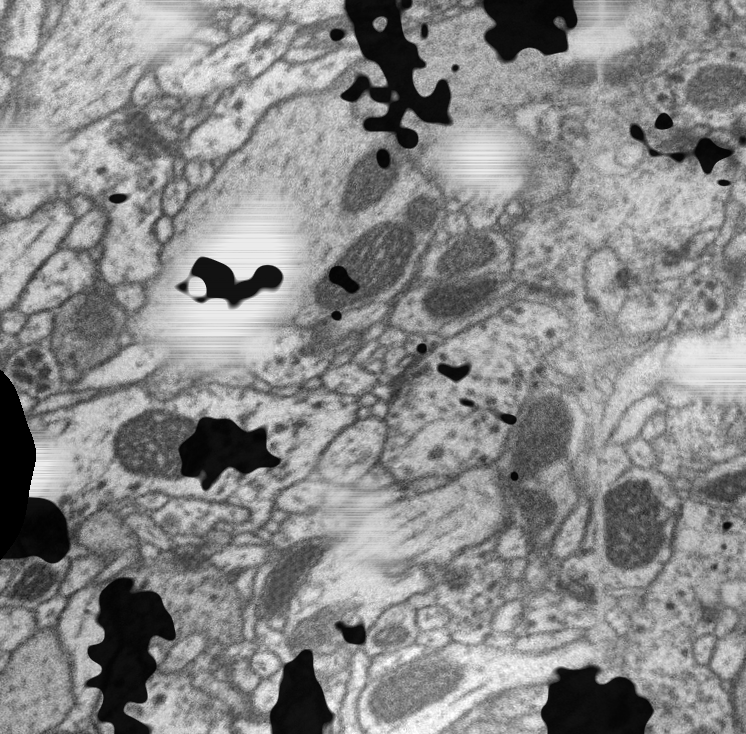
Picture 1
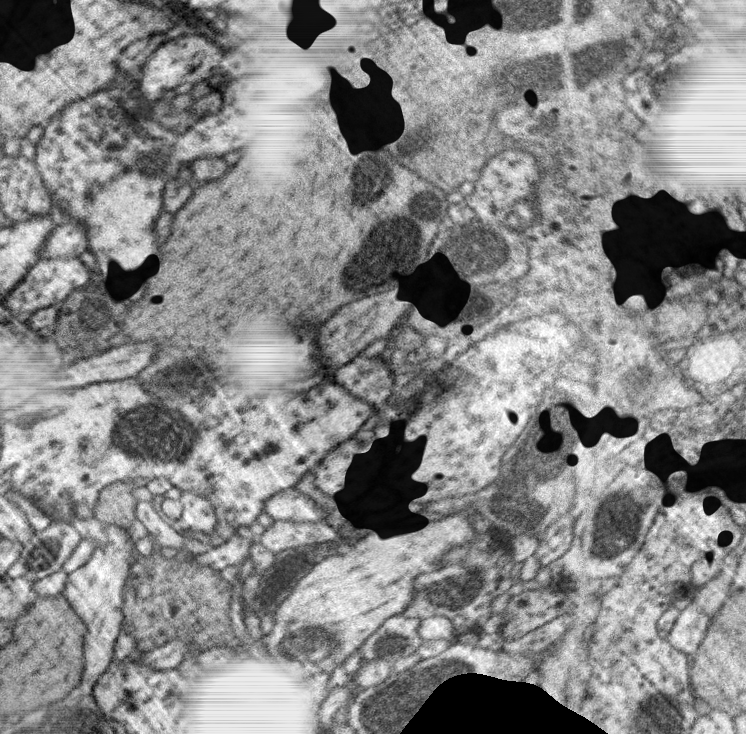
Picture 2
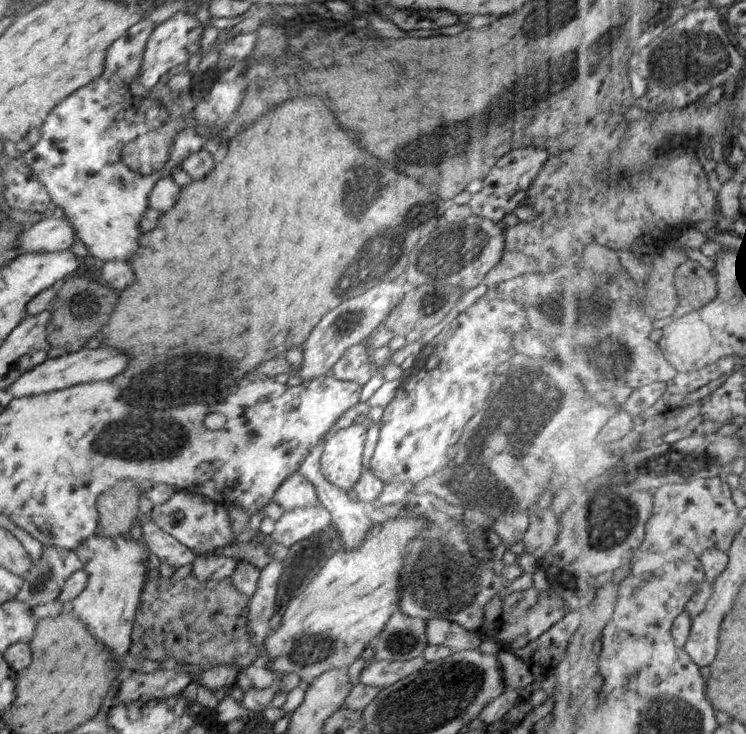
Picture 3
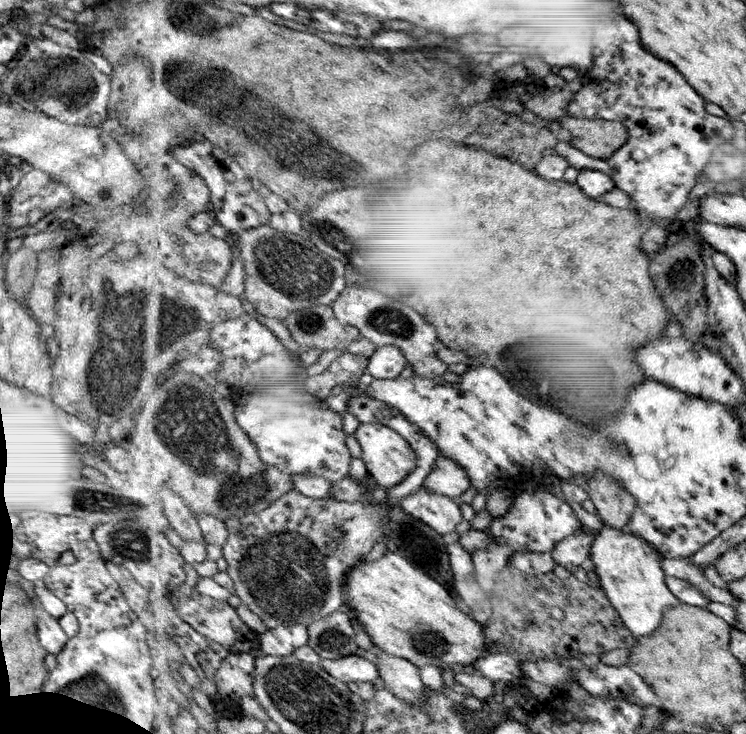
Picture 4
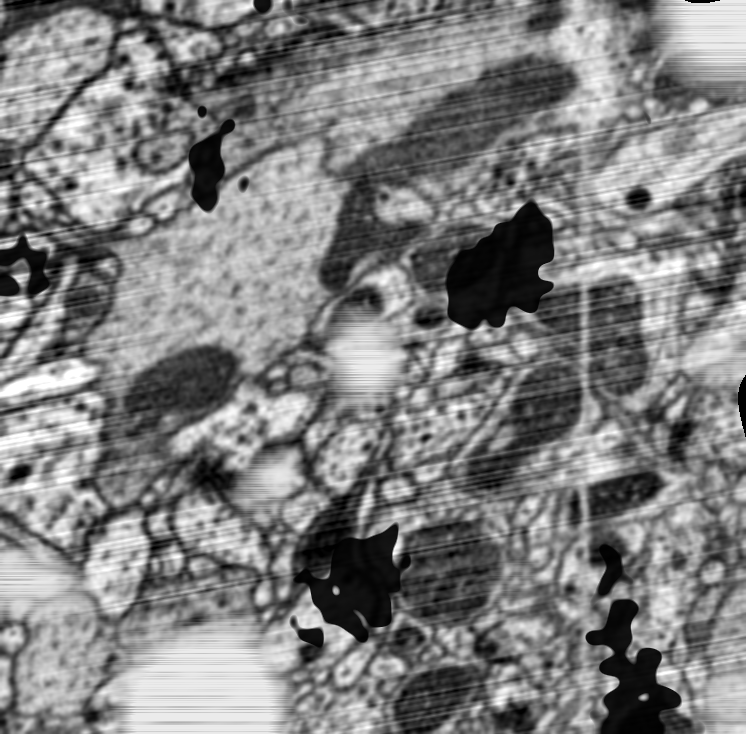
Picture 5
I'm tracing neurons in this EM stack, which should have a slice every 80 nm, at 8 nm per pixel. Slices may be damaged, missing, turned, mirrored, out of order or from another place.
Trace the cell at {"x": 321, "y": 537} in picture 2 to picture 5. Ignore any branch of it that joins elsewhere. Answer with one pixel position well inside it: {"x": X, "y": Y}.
{"x": 300, "y": 511}

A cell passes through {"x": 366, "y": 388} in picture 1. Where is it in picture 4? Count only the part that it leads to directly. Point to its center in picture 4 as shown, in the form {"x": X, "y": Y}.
{"x": 388, "y": 363}

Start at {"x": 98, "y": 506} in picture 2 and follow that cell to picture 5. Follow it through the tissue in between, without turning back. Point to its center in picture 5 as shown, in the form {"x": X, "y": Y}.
{"x": 223, "y": 291}

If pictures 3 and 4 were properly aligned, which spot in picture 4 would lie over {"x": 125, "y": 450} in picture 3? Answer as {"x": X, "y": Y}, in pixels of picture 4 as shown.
{"x": 604, "y": 457}

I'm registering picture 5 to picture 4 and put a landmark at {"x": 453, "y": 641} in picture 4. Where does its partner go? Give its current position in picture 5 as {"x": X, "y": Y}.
{"x": 294, "y": 647}

